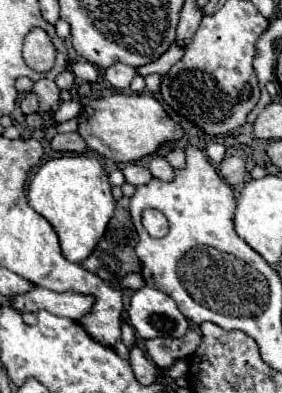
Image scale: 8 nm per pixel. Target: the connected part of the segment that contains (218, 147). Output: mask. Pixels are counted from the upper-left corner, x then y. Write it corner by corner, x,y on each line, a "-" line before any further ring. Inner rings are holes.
213,142
207,146
207,156
211,158
213,164
219,164
225,158
225,146
219,142

